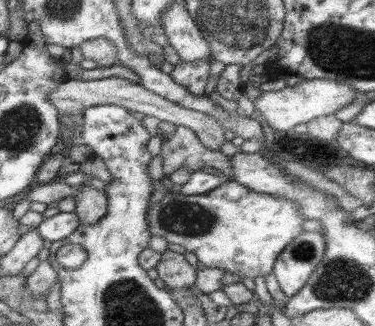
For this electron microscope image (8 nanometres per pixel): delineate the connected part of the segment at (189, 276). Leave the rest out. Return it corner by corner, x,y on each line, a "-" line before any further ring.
166,249
158,259
155,270
157,277
170,289
194,286
196,267
188,264
182,254

